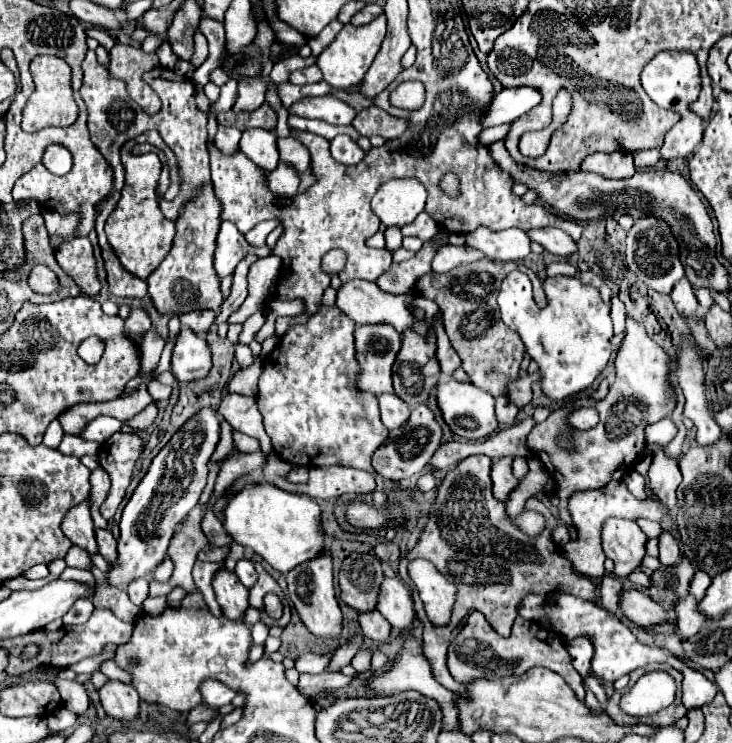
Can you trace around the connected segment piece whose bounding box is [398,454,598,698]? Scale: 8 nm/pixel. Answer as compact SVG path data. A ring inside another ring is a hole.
M484 454L470 456L458 462L452 470L446 472L444 482L436 490L434 512L418 540L418 544L400 560L400 578L412 592L414 610L418 620L424 624L424 656L430 662L434 678L448 690L468 698L468 690L464 684L458 684L448 668L446 668L446 650L452 638L452 630L466 618L468 610L478 610L486 616L490 626L500 636L510 636L518 606L522 598L530 592L542 594L572 594L590 602L598 600L596 584L588 576L576 574L570 560L560 554L560 548L552 542L552 528L556 526L556 518L550 510L538 500L532 498L528 510L536 510L546 518L544 530L538 536L526 536L516 524L512 524L510 516L504 512L504 502L498 502L492 496L492 480L490 480L492 460ZM414 558L430 560L450 582L458 588L458 600L454 606L454 614L448 626L432 626L424 614L424 606L414 590L410 576L406 576L404 568Z

